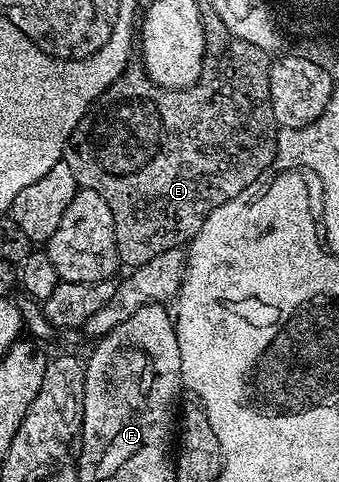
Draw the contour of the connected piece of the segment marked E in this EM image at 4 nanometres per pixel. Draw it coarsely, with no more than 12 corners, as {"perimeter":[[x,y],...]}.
{"perimeter":[[273,57],[204,60],[192,100],[129,63],[62,162],[129,269],[272,167]]}

